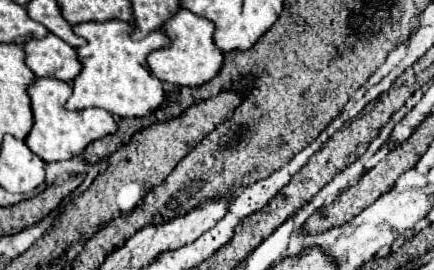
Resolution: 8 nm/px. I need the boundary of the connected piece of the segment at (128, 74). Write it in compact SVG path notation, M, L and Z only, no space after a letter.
M125 21L73 25L73 31L79 37L85 37L87 45L77 49L83 69L73 81L73 95L65 105L67 109L81 111L99 107L117 117L145 117L165 101L163 83L149 71L147 55L157 49L169 47L171 41L163 31L155 31L141 41L133 41L133 29L135 27Z

